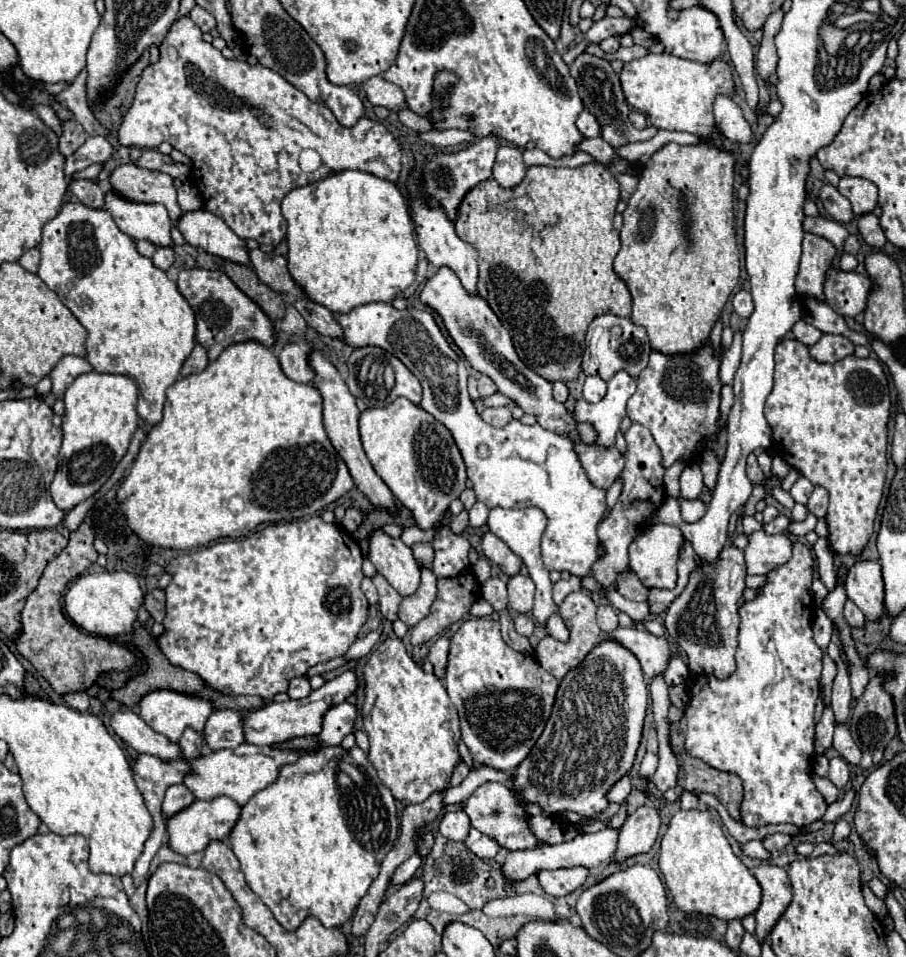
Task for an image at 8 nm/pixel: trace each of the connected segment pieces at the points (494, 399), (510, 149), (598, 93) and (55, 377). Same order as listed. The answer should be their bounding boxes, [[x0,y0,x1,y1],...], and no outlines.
[[483,393,515,407],[493,145,527,189],[571,53,659,147],[51,357,93,399]]

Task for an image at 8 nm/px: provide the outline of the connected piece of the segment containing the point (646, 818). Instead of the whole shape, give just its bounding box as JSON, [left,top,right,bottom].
[613,805,661,861]

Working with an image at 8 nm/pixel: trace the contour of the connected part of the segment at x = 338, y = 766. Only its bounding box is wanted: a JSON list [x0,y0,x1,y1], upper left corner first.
[227,745,397,931]

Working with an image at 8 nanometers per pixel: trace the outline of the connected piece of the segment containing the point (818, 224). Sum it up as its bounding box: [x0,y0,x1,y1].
[803,215,849,269]

